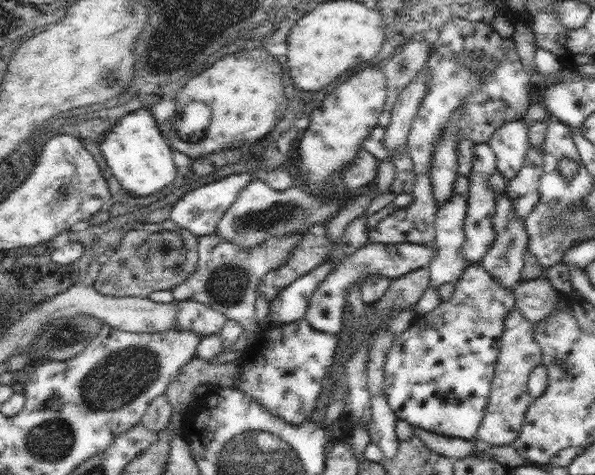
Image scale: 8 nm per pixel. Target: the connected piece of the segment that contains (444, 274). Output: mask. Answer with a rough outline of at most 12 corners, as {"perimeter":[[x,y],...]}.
{"perimeter":[[458,175],[436,212],[430,287],[455,283],[468,263],[465,244],[470,181]]}

